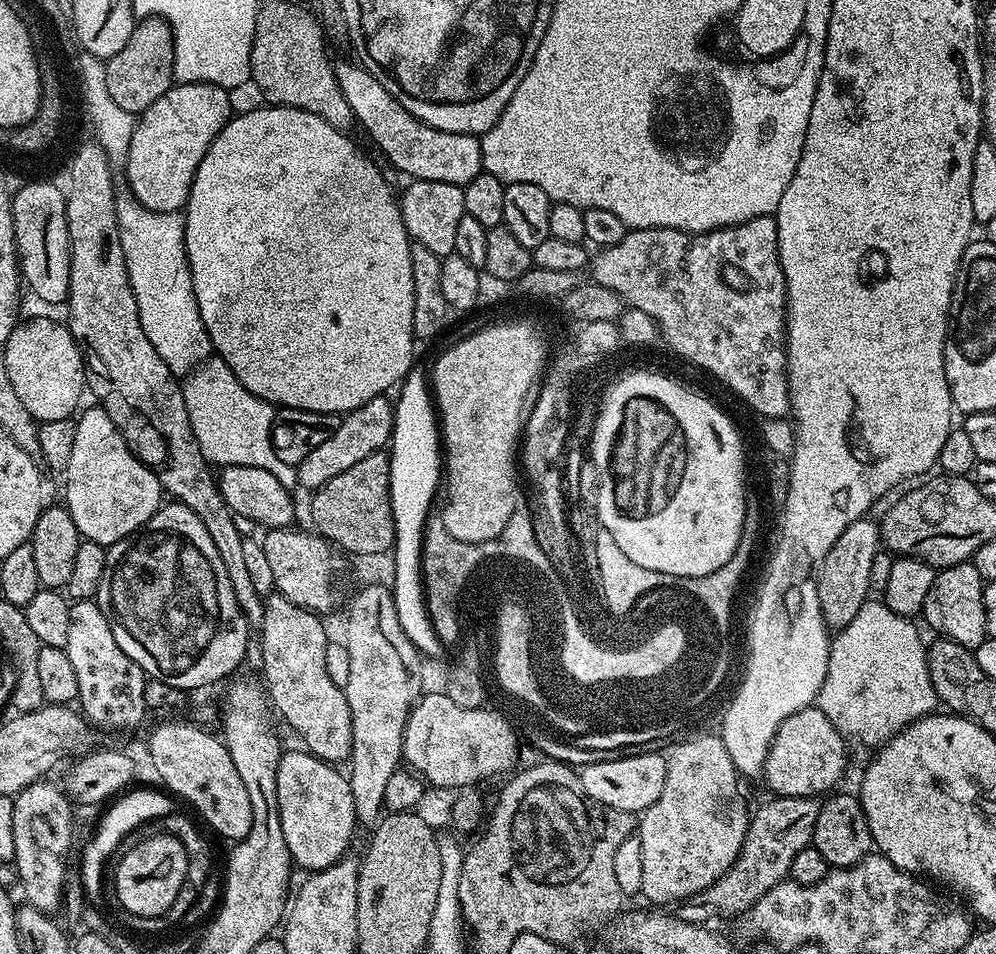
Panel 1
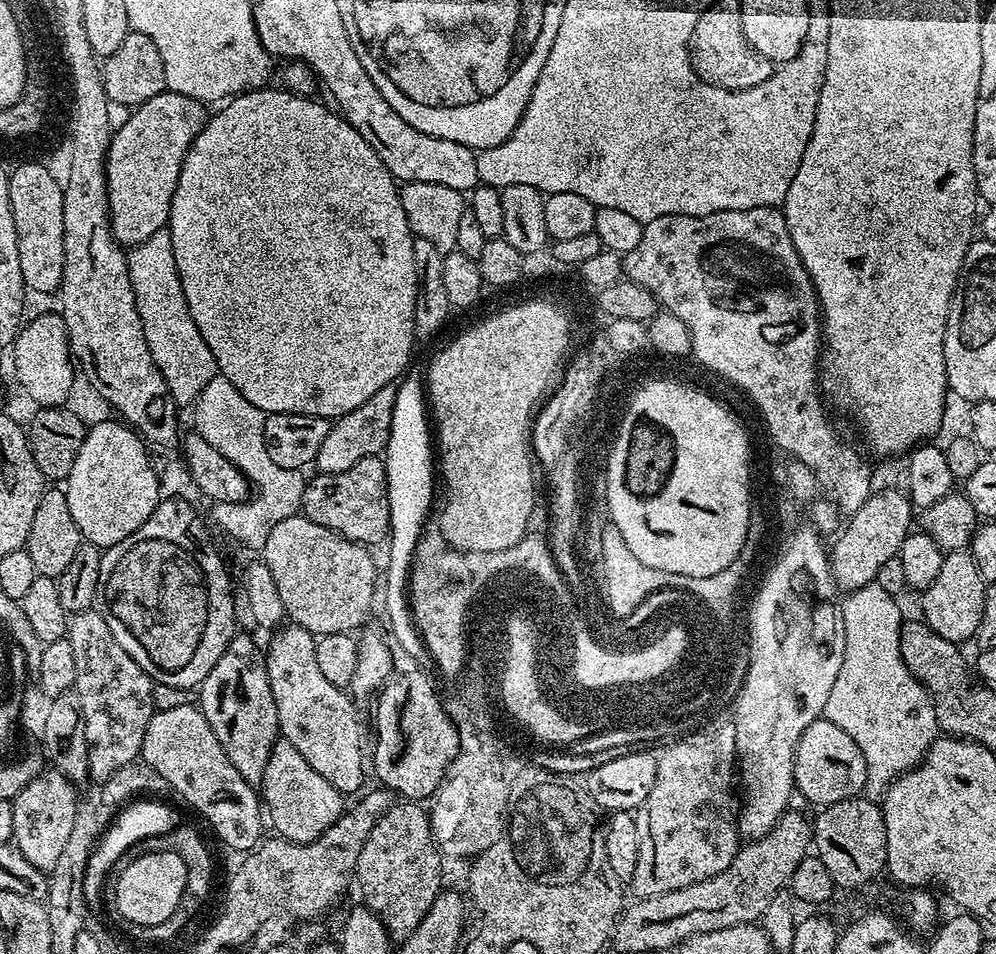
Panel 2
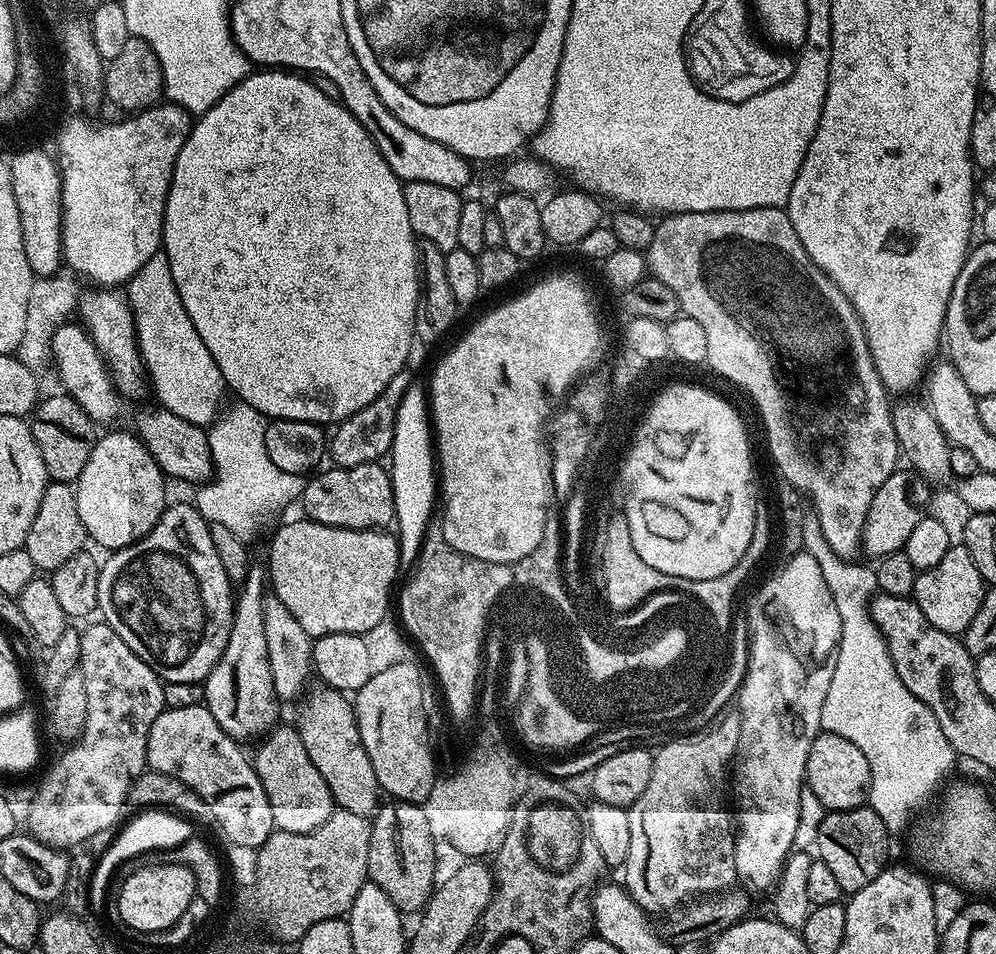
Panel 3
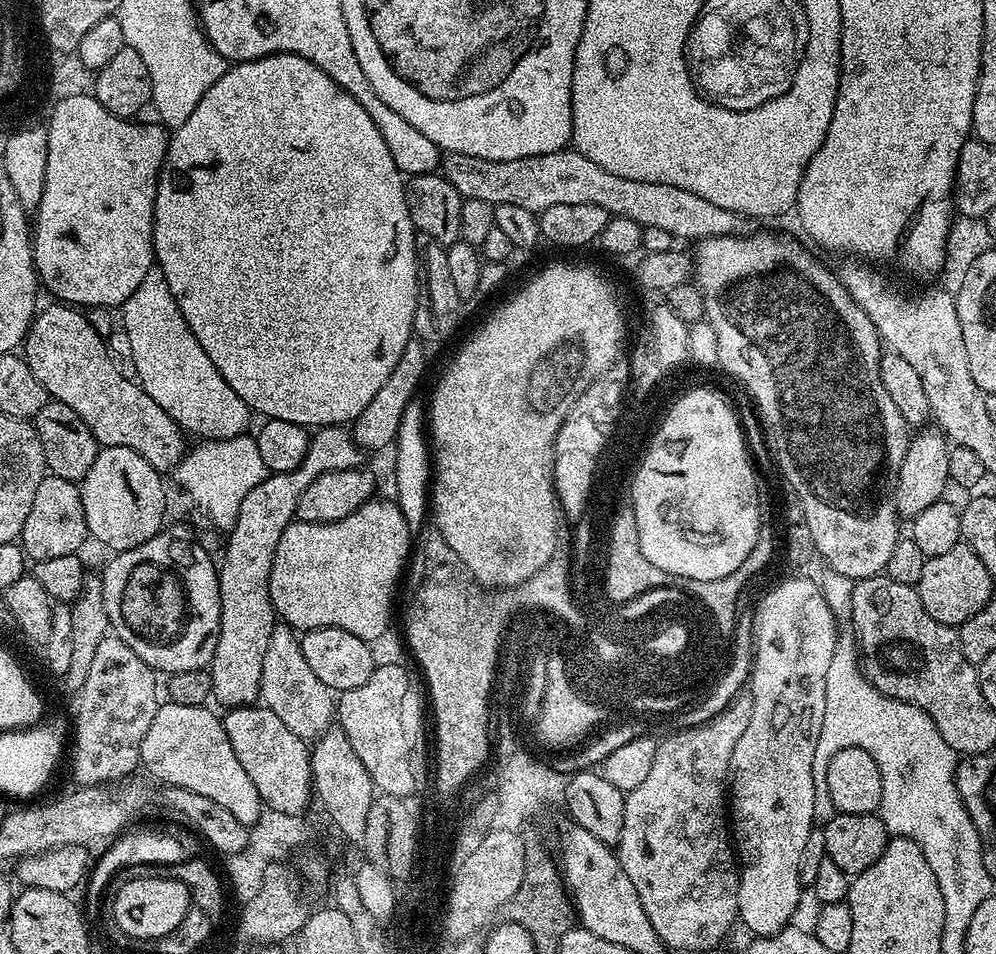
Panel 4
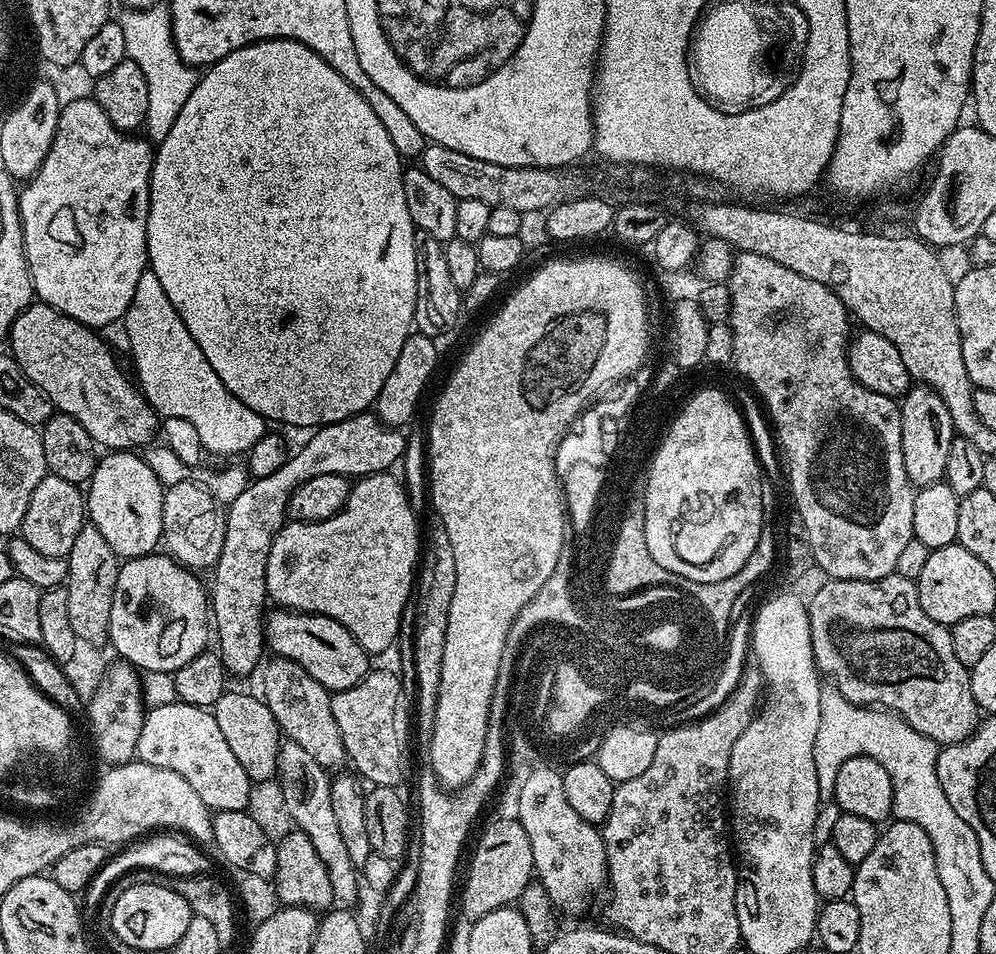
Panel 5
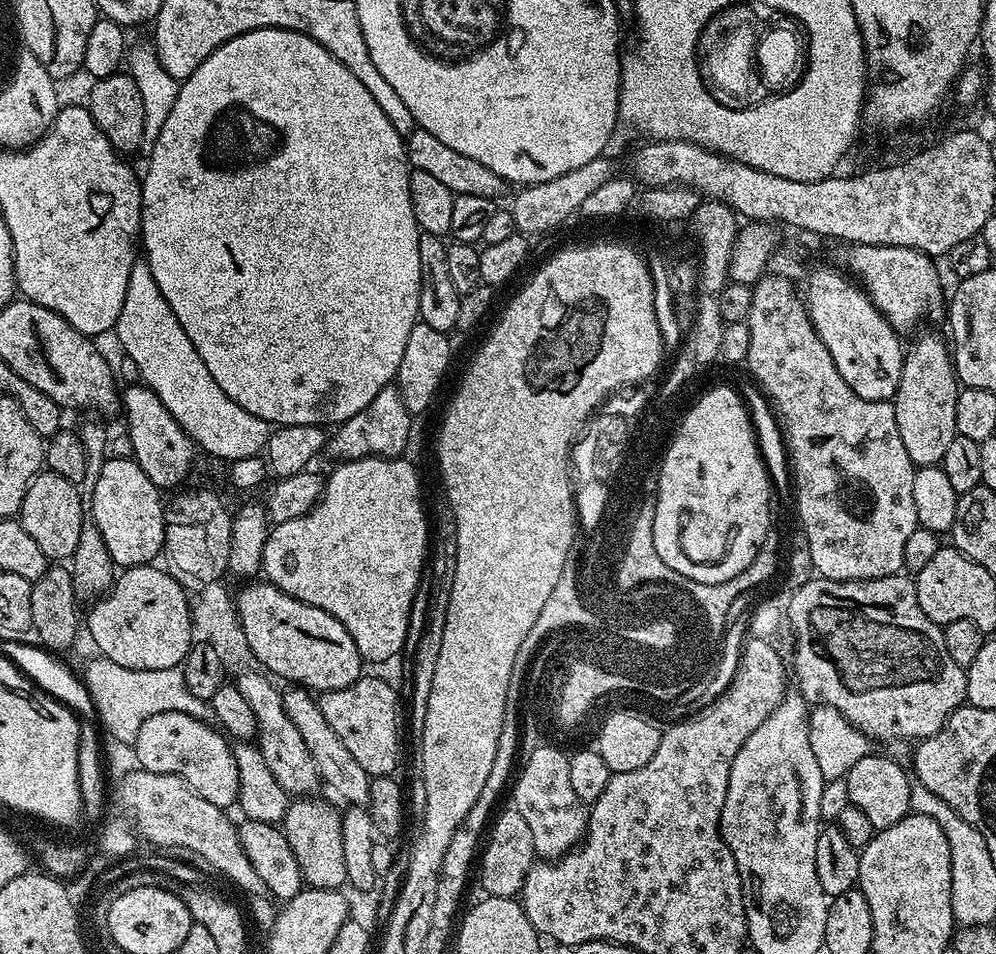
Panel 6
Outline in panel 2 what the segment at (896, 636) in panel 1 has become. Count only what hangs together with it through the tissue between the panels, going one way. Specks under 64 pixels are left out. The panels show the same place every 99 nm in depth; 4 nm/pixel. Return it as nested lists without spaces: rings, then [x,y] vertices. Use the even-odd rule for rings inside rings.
[[[873,582],[847,593],[843,599],[844,601],[839,601],[838,604],[838,615],[844,630],[842,670],[838,670],[838,678],[834,678],[830,698],[826,698],[823,719],[834,722],[834,726],[846,730],[846,734],[854,738],[858,750],[862,750],[862,758],[866,758],[867,795],[880,798],[893,780],[915,768],[924,759],[928,748],[938,738],[938,725],[927,690],[913,678],[910,670],[902,662],[902,619],[900,620],[900,608],[896,605],[897,597],[886,594],[882,586]]]

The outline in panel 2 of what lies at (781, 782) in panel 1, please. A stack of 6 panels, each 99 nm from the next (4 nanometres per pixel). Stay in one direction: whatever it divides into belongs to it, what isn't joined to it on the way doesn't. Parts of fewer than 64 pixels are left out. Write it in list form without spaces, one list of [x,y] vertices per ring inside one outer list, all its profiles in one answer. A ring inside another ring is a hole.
[[[821,718],[806,726],[796,746],[792,762],[792,782],[795,791],[799,795],[801,792],[815,806],[842,802],[865,791],[868,783],[866,758],[862,758],[862,750],[858,750],[854,738],[850,738],[846,730]]]

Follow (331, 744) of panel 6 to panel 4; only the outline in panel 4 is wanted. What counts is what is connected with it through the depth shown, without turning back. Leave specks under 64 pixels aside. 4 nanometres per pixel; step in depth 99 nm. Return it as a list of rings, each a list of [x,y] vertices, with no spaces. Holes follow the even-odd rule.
[[[277,623],[276,629],[270,634],[270,642],[266,646],[266,658],[262,658],[262,682],[260,683],[260,700],[263,707],[274,710],[278,718],[298,738],[305,742],[315,742],[334,724],[334,692],[326,686],[310,670],[306,662],[306,654],[302,652],[300,636],[297,629],[287,624]]]

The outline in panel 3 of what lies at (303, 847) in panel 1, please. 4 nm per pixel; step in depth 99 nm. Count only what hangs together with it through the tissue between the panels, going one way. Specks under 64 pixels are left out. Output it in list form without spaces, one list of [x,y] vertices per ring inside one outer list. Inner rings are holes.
[[[273,727],[259,741],[261,744],[256,748],[254,767],[262,782],[262,790],[266,790],[276,828],[281,832],[309,832],[330,818],[334,811],[333,796],[322,774],[311,762],[299,731],[295,727],[280,727]]]

